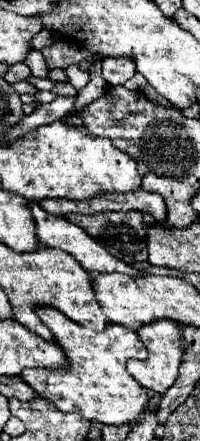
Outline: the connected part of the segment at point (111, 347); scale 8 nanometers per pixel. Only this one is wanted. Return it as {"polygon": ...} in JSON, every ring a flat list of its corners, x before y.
{"polygon":[[38,307,36,315,48,325,48,329,54,333,56,341,60,343,60,347,66,351,66,357,70,359,70,367,68,369,26,369,22,373,22,379,36,391,40,393,40,397,54,401,54,405,60,411,66,413,80,413,84,419,88,421,96,421,102,425,134,425,138,421,138,415,144,413,150,405,150,391,144,389,128,371,126,371,126,361,130,357,134,359,146,359,148,351,144,347,144,343,138,339,138,335,122,325,112,325,104,331,92,331,86,329,74,321,70,321,66,315,62,315,60,311,52,309,52,307]]}

